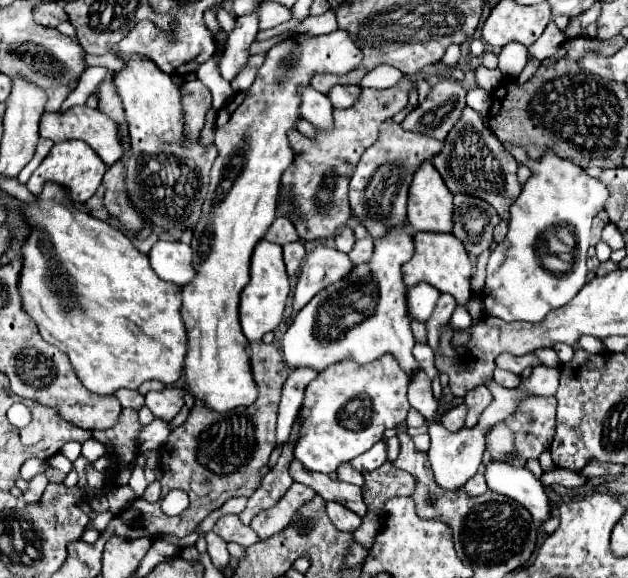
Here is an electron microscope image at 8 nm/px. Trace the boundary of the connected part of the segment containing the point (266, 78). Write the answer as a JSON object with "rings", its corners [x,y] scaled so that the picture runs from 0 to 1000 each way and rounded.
{"rings":[[[530,54],[524,61],[486,64],[473,61],[454,67],[428,85],[419,116],[412,116],[403,147],[381,168],[384,175],[368,175],[349,192],[342,216],[342,251],[349,272],[336,292],[336,317],[330,344],[323,355],[323,375],[311,393],[307,407],[307,448],[311,448],[311,483],[291,497],[291,559],[301,583],[301,607],[295,618],[295,676],[311,690],[323,694],[336,711],[358,715],[377,704],[396,704],[409,690],[406,656],[400,649],[400,604],[396,590],[381,562],[381,514],[396,490],[396,452],[406,424],[419,413],[422,400],[441,375],[441,341],[451,296],[467,282],[467,258],[457,244],[457,227],[470,223],[476,206],[476,164],[470,154],[476,147],[492,147],[502,126],[533,126],[546,130],[575,109],[578,92],[556,67],[549,54]]]}

